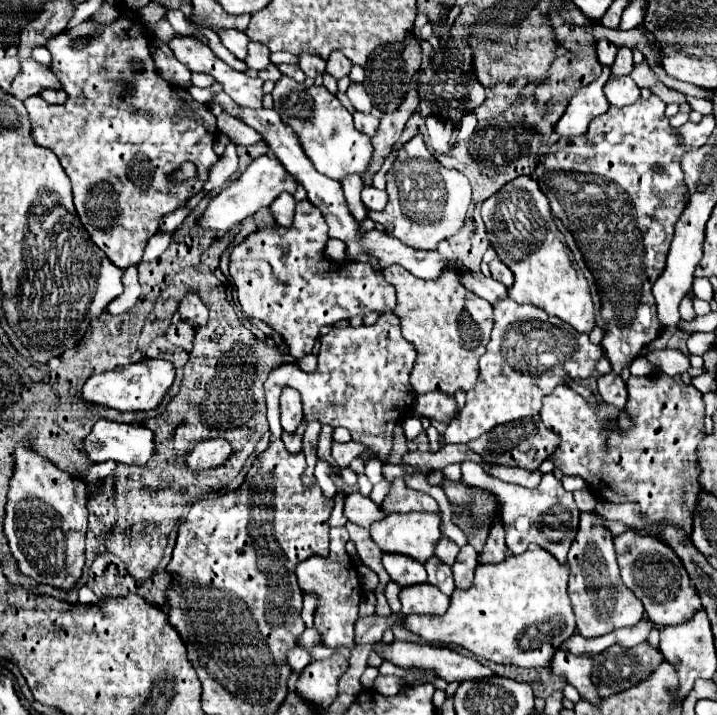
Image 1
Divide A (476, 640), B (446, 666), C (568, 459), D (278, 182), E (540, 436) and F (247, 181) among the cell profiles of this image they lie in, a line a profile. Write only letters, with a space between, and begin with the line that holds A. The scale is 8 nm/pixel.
A
B
C
D F
E

